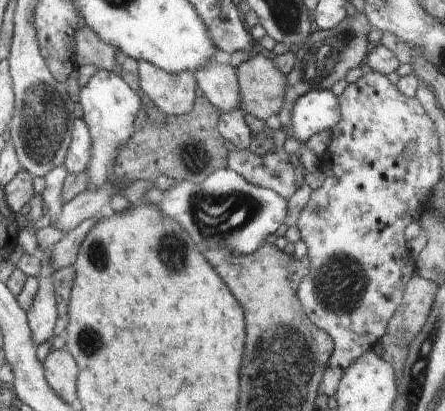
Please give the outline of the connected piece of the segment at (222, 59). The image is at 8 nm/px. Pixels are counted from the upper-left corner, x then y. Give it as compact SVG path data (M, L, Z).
M218 49L194 75L206 99L220 111L230 113L240 110L237 69L230 65L227 56Z

